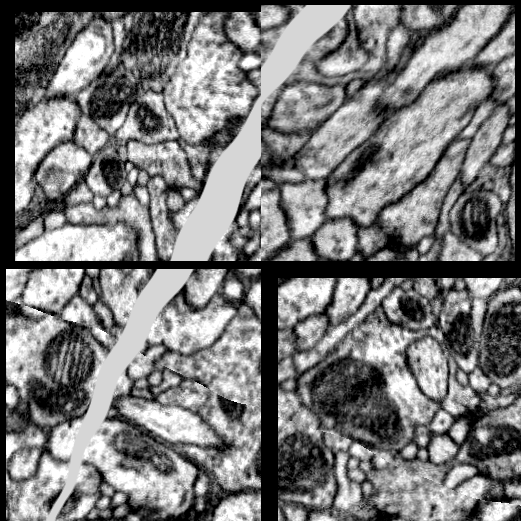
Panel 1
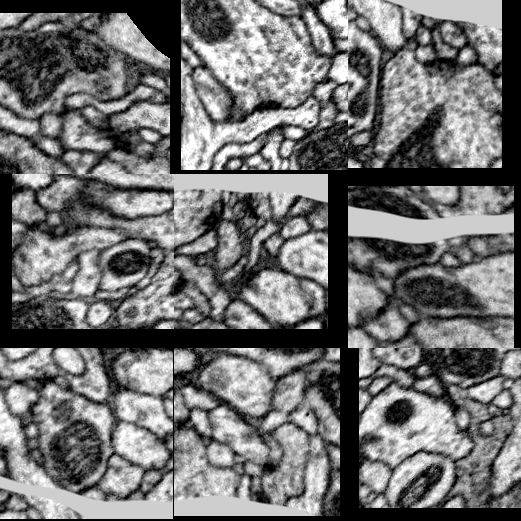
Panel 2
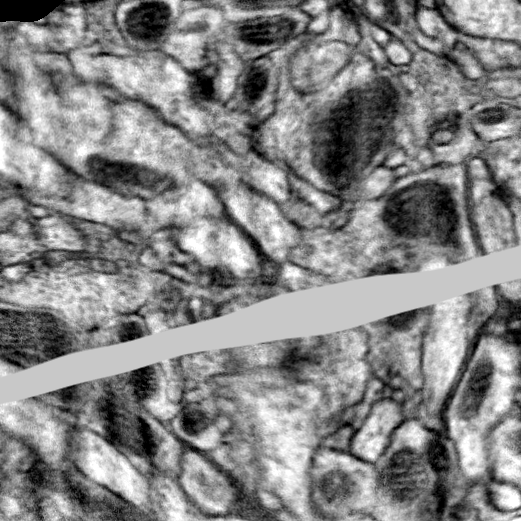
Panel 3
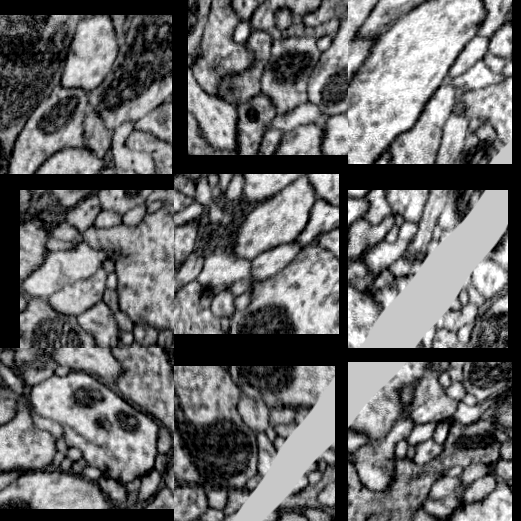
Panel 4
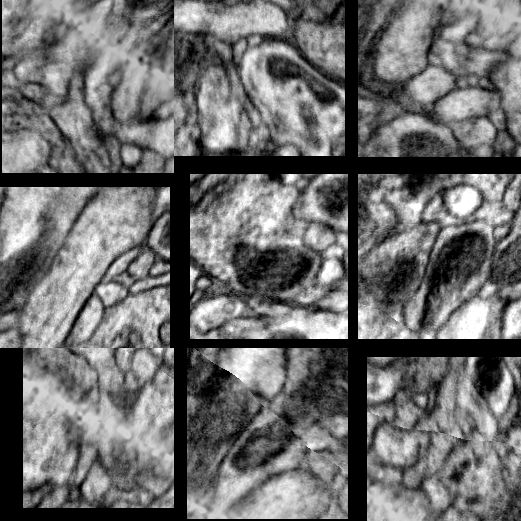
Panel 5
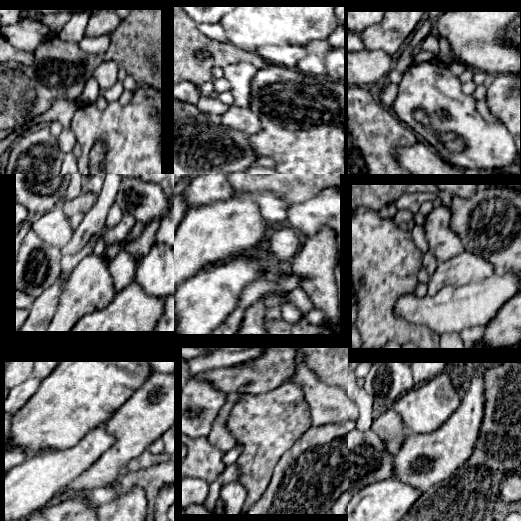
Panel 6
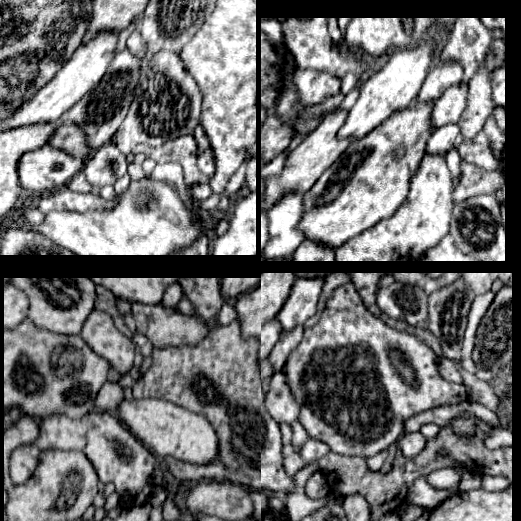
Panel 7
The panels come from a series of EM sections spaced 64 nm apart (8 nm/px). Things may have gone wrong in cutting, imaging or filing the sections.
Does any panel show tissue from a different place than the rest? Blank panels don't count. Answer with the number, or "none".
none

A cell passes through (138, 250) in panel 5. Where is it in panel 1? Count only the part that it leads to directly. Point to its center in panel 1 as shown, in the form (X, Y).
(486, 109)

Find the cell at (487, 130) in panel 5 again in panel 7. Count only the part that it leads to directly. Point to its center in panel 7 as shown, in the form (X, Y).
(102, 334)

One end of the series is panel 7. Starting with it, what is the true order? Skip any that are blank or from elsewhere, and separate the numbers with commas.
7, 3, 1, 6, 4, 2, 5

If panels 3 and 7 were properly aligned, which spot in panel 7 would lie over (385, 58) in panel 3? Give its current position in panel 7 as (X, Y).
(410, 429)

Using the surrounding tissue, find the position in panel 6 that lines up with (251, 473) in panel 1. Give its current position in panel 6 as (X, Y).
(339, 98)

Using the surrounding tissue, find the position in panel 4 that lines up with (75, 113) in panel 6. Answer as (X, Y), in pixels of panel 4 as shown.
(454, 411)

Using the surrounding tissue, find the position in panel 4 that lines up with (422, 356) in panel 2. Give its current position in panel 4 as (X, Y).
(199, 490)

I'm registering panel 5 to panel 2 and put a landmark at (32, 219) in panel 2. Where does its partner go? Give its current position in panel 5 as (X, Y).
(412, 419)

